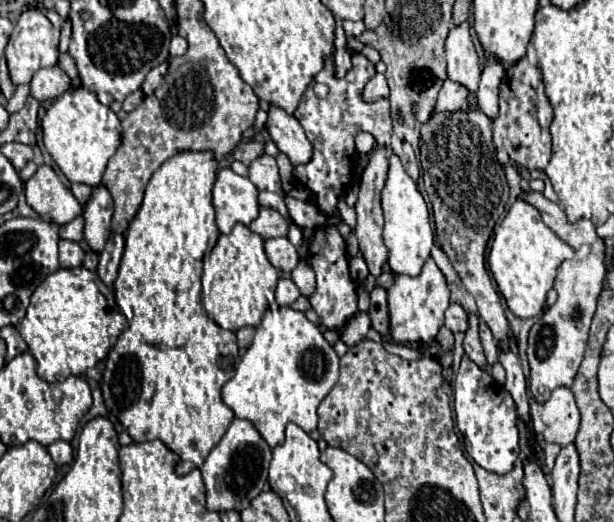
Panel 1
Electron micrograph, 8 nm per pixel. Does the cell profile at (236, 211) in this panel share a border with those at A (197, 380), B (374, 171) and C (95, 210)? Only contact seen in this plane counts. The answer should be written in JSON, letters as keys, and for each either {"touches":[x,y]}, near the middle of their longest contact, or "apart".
{"A":{"touches":[212,201]},"B":"apart","C":"apart"}

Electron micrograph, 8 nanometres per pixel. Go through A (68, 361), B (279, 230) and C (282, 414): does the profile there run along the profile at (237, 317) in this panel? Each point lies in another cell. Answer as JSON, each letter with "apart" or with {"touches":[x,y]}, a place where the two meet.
{"A":"apart","B":{"touches":[255,232]},"C":{"touches":[261,319]}}

